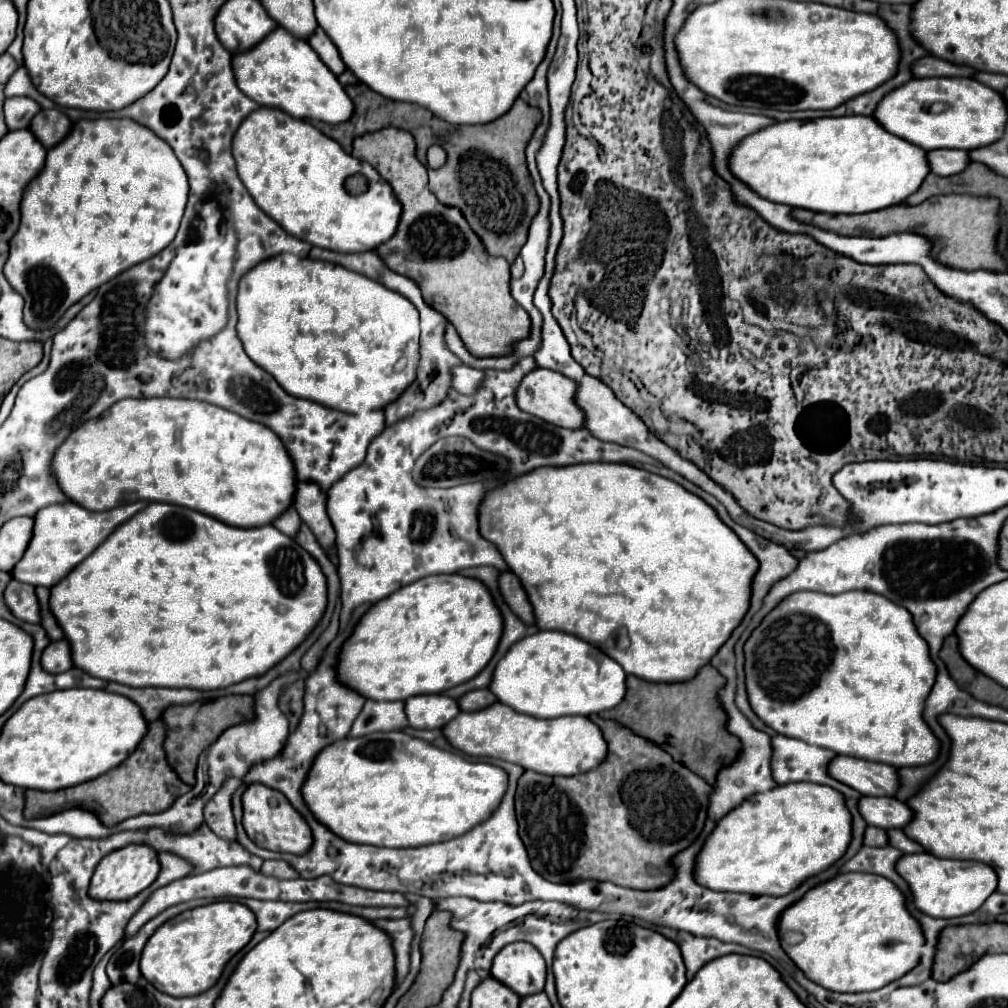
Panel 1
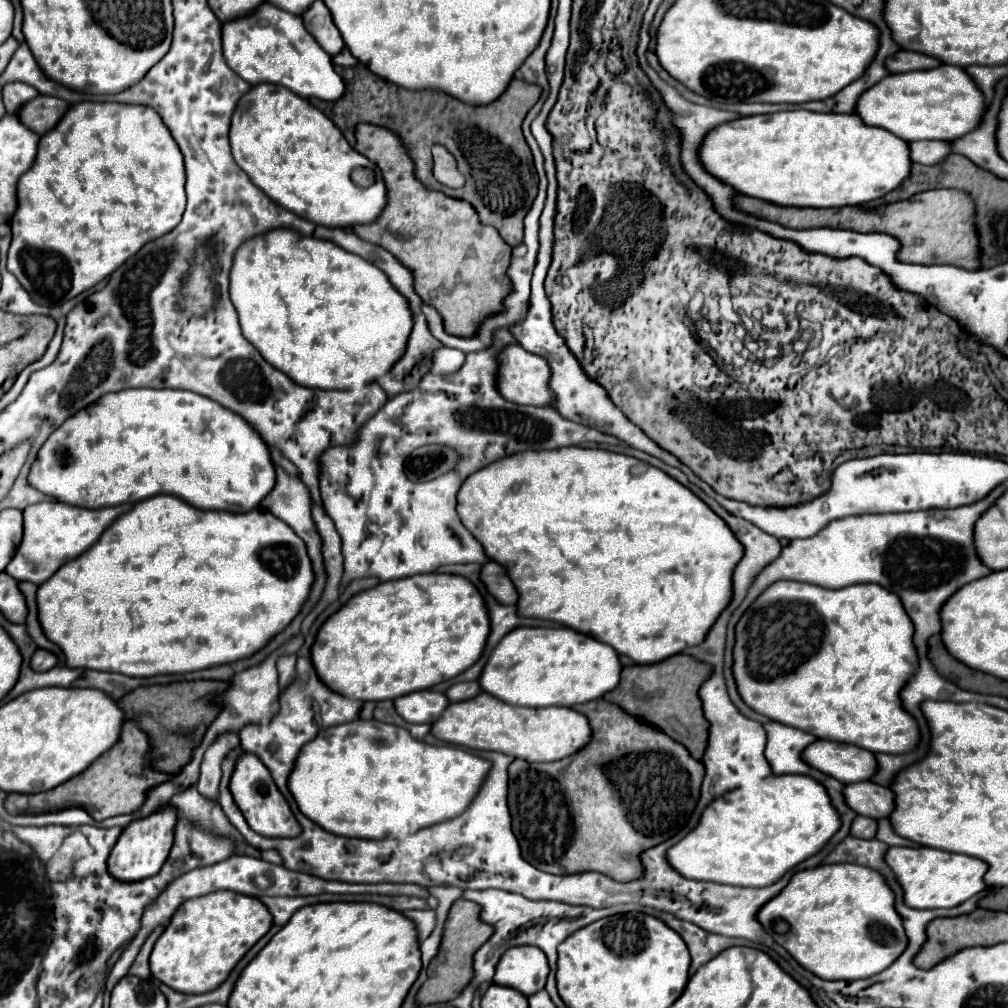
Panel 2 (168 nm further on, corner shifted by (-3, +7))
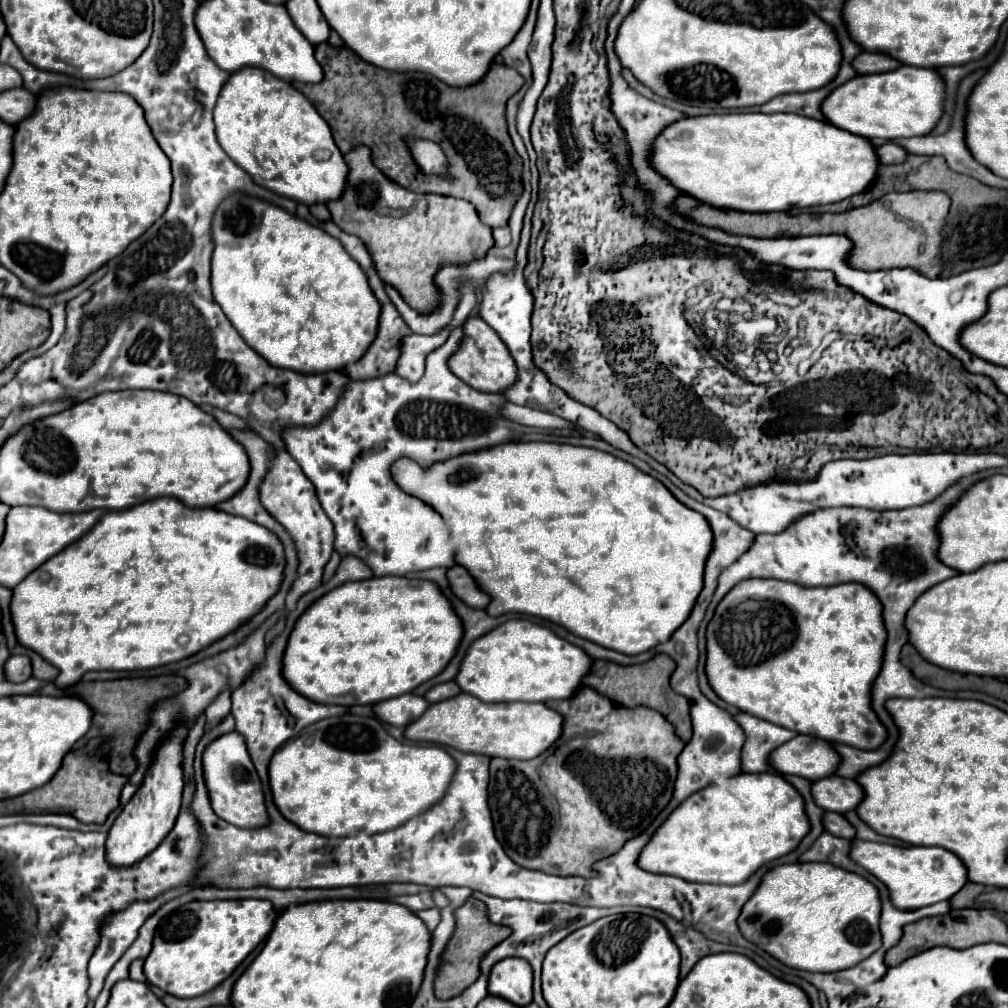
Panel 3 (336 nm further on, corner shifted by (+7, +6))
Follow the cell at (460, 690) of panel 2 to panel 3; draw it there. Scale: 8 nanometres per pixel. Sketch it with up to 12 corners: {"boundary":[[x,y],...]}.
{"boundary":[[455,681],[435,685],[425,693],[429,703],[461,693]]}

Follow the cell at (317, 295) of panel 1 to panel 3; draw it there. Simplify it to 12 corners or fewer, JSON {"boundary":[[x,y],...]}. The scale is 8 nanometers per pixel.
{"boundary":[[235,195],[213,297],[269,365],[359,361],[379,299],[335,237]]}

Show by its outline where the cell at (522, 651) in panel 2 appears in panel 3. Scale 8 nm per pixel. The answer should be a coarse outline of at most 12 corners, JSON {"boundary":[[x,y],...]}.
{"boundary":[[511,619],[469,647],[455,681],[485,703],[575,695],[593,659]]}

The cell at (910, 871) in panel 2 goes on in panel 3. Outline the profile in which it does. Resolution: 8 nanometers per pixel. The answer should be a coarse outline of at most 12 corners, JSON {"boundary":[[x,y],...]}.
{"boundary":[[853,839],[851,857],[913,911],[951,899],[967,883],[943,847]]}

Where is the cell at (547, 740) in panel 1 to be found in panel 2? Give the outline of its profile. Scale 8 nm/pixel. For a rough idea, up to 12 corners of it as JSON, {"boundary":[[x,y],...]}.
{"boundary":[[487,692],[449,704],[431,734],[469,750],[553,762],[591,738],[571,708]]}

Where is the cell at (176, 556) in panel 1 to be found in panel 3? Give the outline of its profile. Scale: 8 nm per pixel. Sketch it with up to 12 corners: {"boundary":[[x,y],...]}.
{"boundary":[[157,497],[13,589],[59,669],[177,663],[277,595],[269,529]]}

